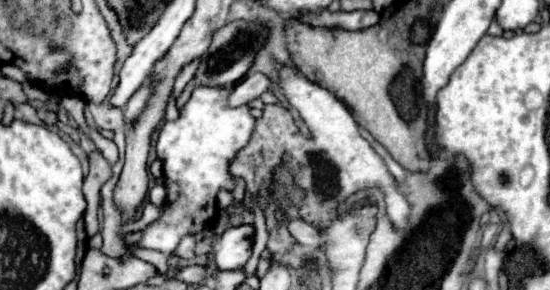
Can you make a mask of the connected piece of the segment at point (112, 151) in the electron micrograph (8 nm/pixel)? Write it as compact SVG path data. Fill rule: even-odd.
M96 135L94 137L94 143L96 143L96 147L100 149L100 153L106 157L106 161L110 165L114 165L118 161L118 147L116 147L114 141L110 141L110 139L102 137L102 135Z

